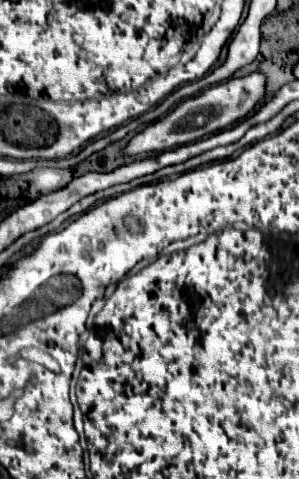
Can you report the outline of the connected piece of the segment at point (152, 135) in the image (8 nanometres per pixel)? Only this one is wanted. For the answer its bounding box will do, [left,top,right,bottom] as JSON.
[123,70,267,156]

